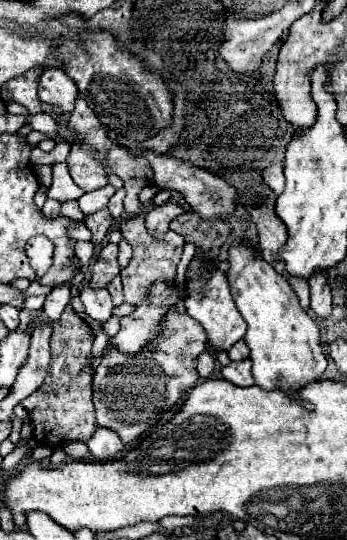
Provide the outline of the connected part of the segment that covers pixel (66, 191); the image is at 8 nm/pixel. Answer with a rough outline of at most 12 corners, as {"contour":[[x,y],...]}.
{"contour":[[64,163],[52,165],[48,197],[58,201],[82,197]]}

